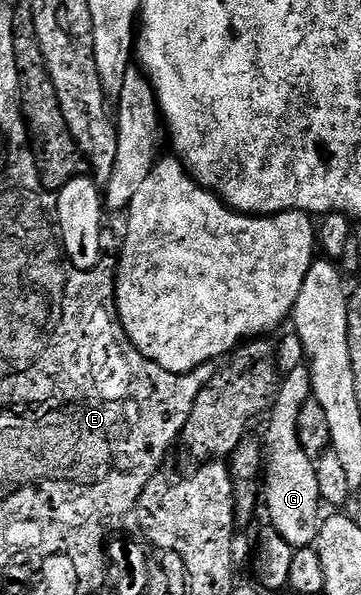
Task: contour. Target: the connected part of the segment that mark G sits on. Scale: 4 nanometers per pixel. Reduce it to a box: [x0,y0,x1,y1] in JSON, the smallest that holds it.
[264,364,322,549]

